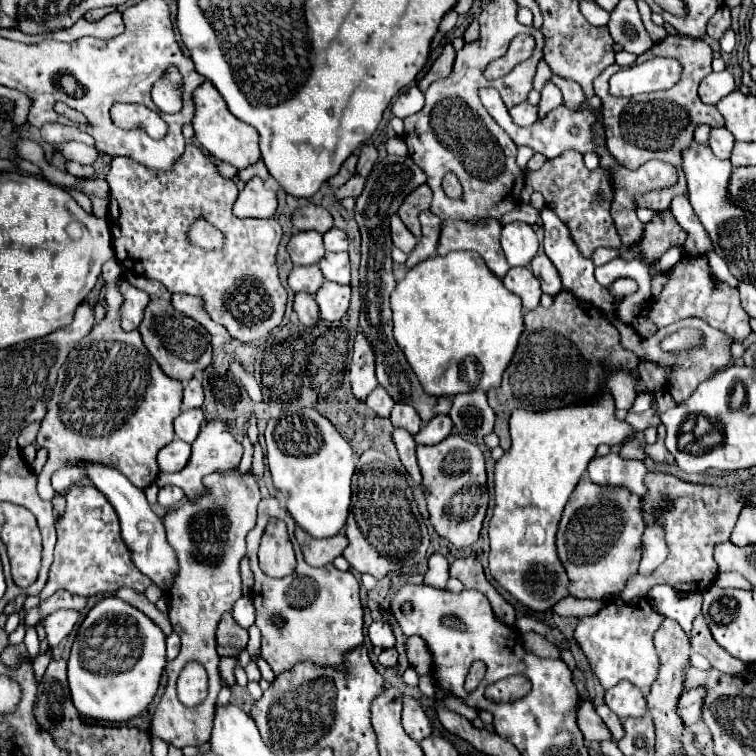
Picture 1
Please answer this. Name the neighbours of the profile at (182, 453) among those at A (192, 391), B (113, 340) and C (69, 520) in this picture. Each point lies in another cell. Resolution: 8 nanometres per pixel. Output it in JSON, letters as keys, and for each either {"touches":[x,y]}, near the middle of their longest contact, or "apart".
{"A":"apart","B":{"touches":[159,451]},"C":"apart"}

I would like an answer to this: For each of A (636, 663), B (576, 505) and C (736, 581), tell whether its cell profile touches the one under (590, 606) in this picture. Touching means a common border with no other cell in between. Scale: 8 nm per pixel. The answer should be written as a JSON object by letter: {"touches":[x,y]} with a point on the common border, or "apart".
{"A":{"touches":[591,613]},"B":{"touches":[584,598]},"C":"apart"}

